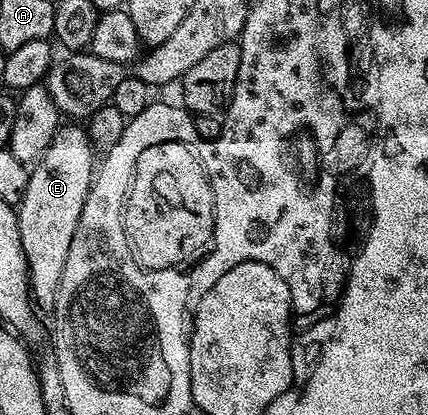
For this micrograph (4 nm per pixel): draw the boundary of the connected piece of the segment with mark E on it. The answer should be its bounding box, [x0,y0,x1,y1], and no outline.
[17,126,97,309]

